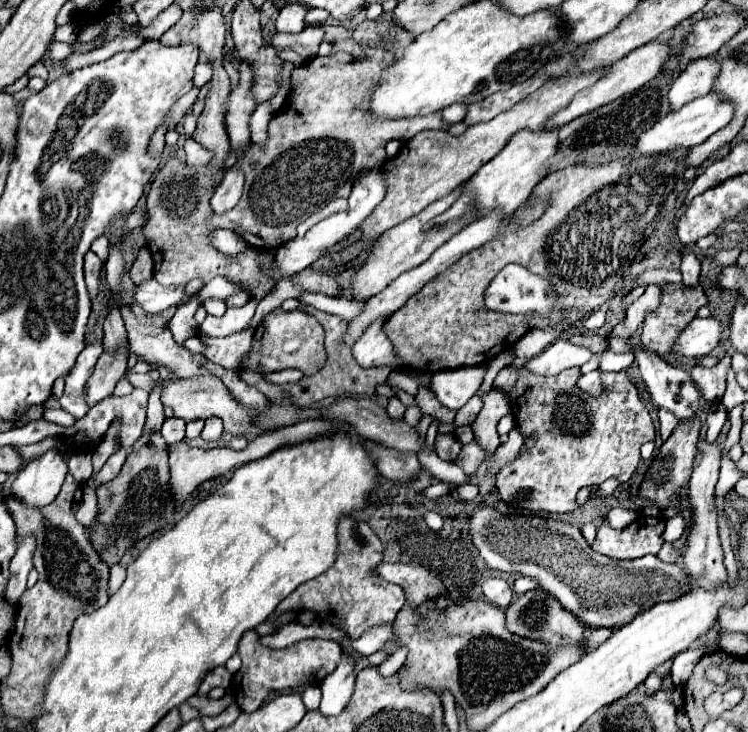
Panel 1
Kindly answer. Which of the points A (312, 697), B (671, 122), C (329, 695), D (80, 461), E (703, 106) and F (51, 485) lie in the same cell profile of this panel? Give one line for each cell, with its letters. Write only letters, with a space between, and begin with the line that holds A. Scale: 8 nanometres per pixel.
A
B E
C
D
F

